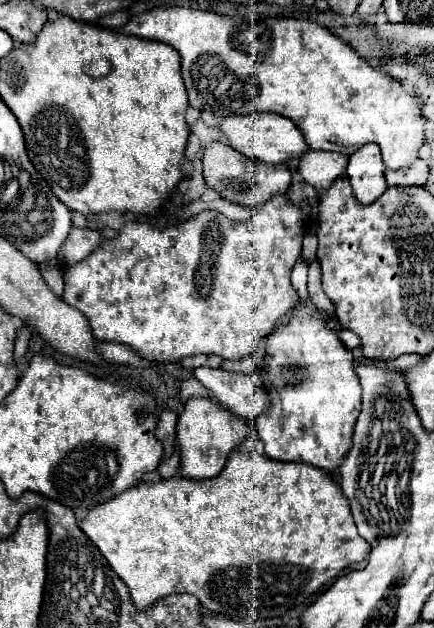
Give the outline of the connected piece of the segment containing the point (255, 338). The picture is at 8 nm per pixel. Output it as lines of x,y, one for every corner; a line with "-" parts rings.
278,195
272,203
260,205
252,219
248,223
236,223
230,221
228,217
224,217
218,211
202,211
194,217
190,217
188,221
180,223
180,225
172,225
172,227
156,227
152,223
140,223
140,221
132,221
126,223
120,229
120,235
114,239
104,239
86,259
82,259
80,263
74,265
66,265
62,269
62,279
64,279
64,301
72,307
76,307
88,321
90,321
90,329
94,333
94,337
98,341
112,341
112,343
120,343
126,345
130,349
134,349
140,357
148,359
148,361
162,361
162,363
180,363
184,357
188,355
198,355
198,353
208,353
208,355
218,355
222,359
242,359
246,355
252,353
252,349
270,333
270,329
274,327
274,323
278,321
280,315
284,315
288,311
288,307
292,307
292,303
296,301
296,291
290,283
290,271
292,265
296,263
298,255
300,255
300,247
302,247
302,233
304,233
304,225
300,219
300,213
294,205
290,205
290,201
286,199
286,195

